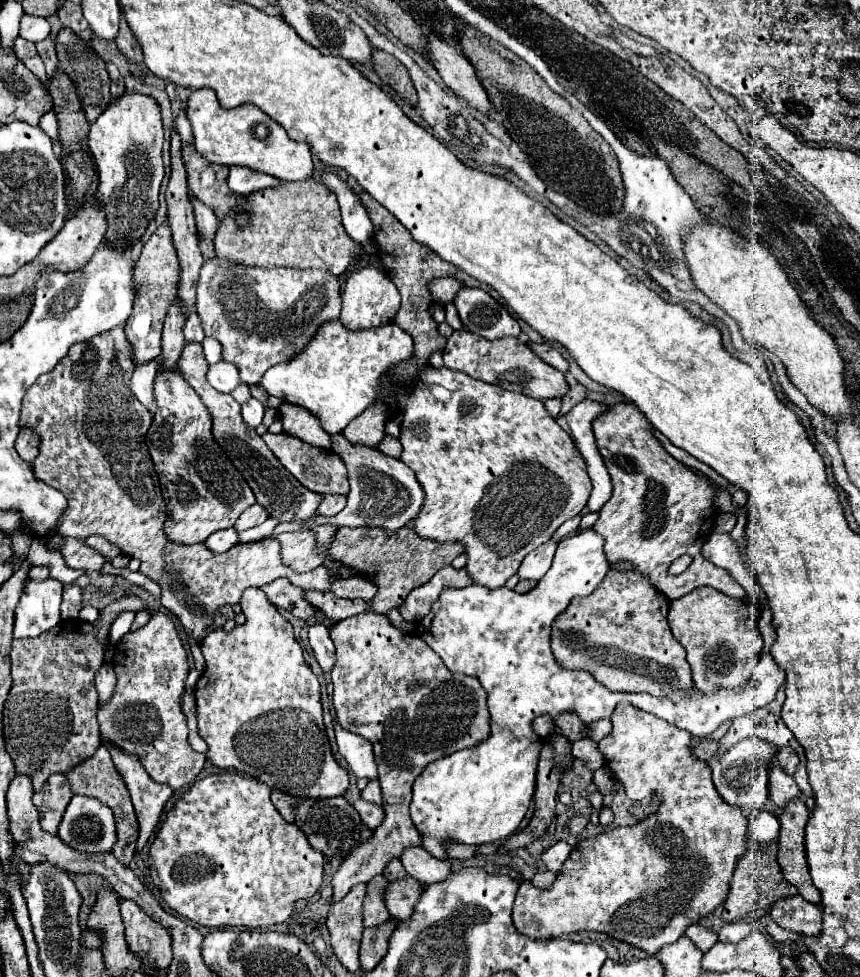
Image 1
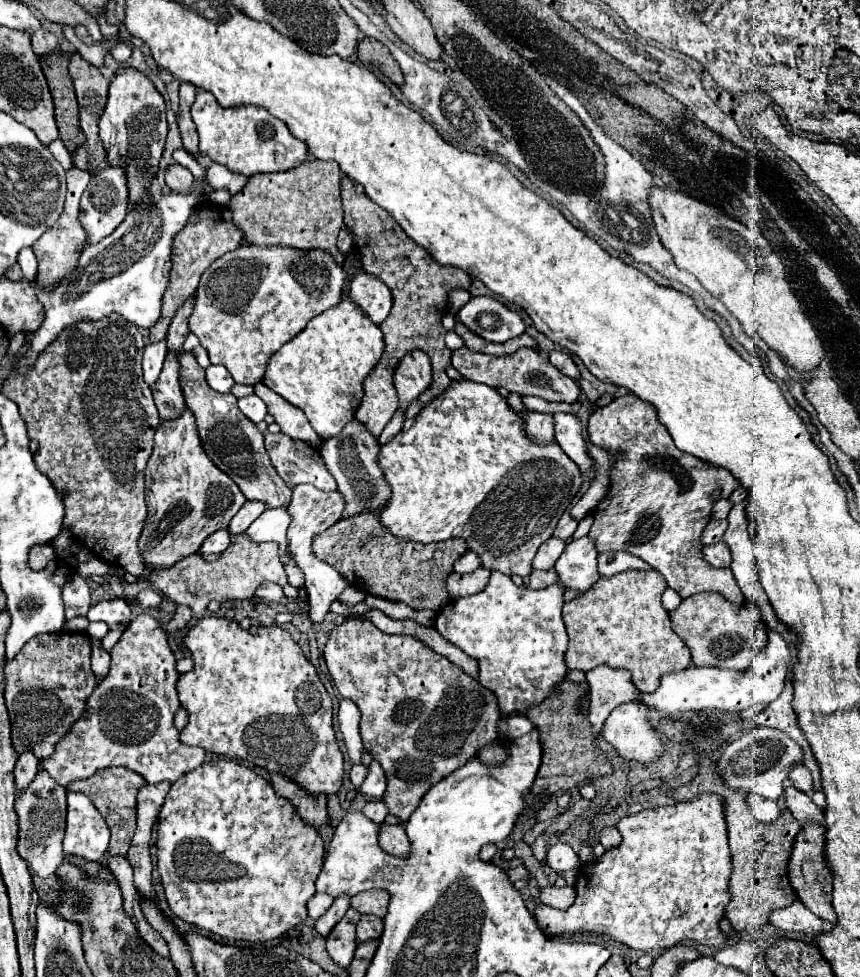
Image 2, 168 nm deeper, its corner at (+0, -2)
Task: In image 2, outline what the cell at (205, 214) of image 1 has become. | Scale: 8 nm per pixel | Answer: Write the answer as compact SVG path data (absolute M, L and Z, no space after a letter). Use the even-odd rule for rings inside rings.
M176 163L166 169L166 185L174 191L188 193L192 187L192 179L194 179L194 175L186 167L180 167Z

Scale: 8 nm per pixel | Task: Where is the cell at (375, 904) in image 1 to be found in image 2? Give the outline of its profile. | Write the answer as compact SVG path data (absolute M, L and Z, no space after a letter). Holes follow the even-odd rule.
M364 915L358 921L358 929L356 929L356 941L364 943L364 941L372 941L378 939L382 933L382 919L376 915Z

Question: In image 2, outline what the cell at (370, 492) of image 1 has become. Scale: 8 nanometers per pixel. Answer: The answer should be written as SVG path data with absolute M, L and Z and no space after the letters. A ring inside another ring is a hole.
M352 419L336 437L326 439L322 443L320 455L328 467L328 471L334 475L340 493L344 493L346 499L346 509L342 517L350 517L356 513L364 513L364 511L378 511L380 507L384 507L384 503L390 497L390 487L384 483L382 475L380 475L380 467L376 463L376 457L380 453L380 445L378 439L372 437L372 433L366 431L364 425L360 425L360 421Z

